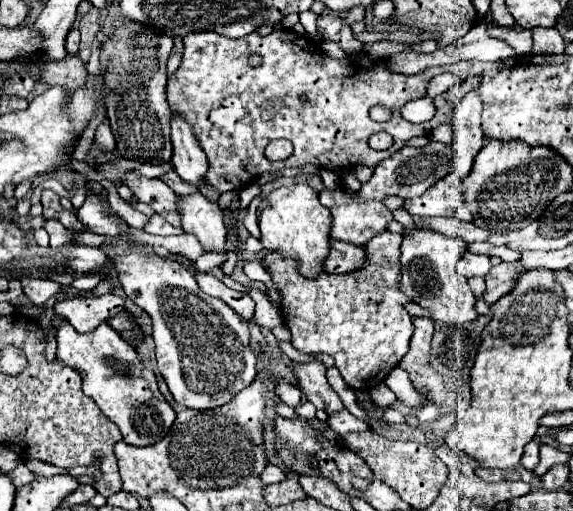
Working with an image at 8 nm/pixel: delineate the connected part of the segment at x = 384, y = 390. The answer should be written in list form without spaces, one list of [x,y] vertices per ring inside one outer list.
[[[377,386],[377,388],[373,388],[369,394],[371,394],[371,400],[373,400],[379,408],[389,408],[389,406],[393,406],[393,402],[397,400],[397,396],[395,396],[387,386]]]

